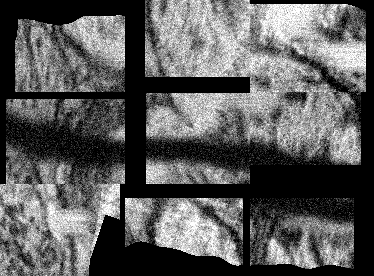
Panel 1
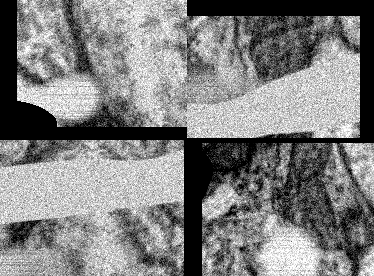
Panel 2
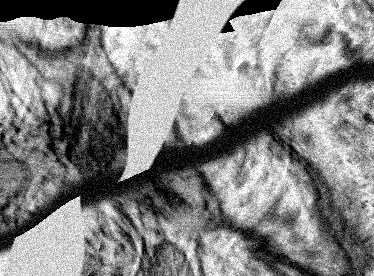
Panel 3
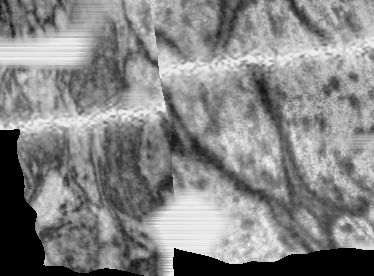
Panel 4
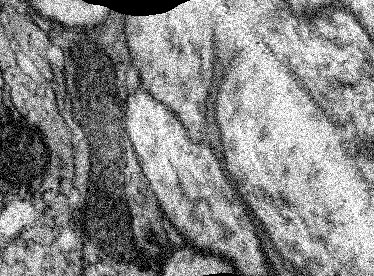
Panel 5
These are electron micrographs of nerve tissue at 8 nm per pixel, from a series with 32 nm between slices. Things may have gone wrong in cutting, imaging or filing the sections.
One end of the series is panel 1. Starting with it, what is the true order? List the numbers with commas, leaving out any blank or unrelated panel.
1, 3, 5, 2, 4

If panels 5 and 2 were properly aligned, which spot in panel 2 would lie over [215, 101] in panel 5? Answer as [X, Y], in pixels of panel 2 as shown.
[27, 232]

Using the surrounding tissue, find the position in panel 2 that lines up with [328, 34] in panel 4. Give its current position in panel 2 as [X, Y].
[134, 215]

